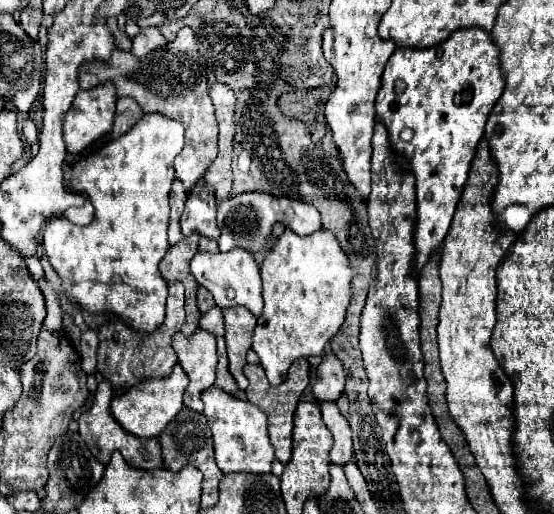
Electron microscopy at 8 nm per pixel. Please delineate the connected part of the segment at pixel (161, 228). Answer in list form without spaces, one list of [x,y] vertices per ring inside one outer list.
[[[144,114],[126,134],[122,134],[116,140],[110,140],[108,144],[104,144],[100,150],[96,150],[94,154],[88,154],[84,158],[80,158],[74,166],[72,166],[72,178],[70,178],[70,188],[74,192],[82,192],[88,196],[88,200],[94,206],[94,220],[88,226],[74,226],[70,224],[70,220],[66,220],[64,216],[56,216],[56,220],[48,220],[48,224],[44,226],[44,234],[42,234],[42,244],[46,250],[46,256],[52,264],[52,268],[58,272],[58,276],[62,278],[64,284],[64,292],[78,302],[82,308],[86,308],[88,312],[114,312],[118,314],[124,322],[128,322],[130,326],[134,326],[136,330],[142,332],[154,332],[154,328],[158,328],[164,320],[164,306],[166,306],[166,282],[160,276],[158,264],[164,258],[166,250],[168,250],[168,218],[170,218],[170,206],[168,206],[168,194],[170,194],[170,186],[174,180],[174,158],[182,152],[184,146],[184,126],[178,124],[178,120],[172,120],[164,114]]]

